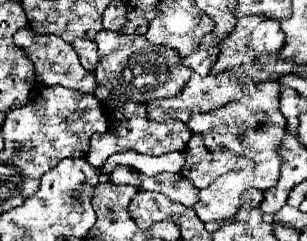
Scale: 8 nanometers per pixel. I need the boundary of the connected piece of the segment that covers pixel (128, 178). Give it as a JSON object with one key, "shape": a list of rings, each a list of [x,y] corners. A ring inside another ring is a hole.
{"shape":[[[117,166],[111,176],[109,176],[109,182],[113,184],[133,184],[133,186],[139,186],[139,178],[133,174],[133,168],[127,168],[127,166]]]}

